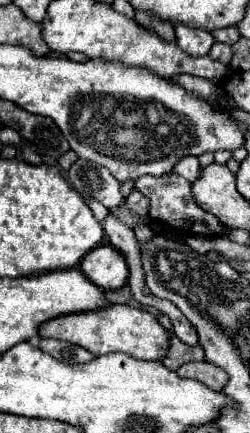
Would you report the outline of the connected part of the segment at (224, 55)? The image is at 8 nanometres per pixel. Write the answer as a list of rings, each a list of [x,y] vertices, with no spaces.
[[[215,42],[213,48],[209,50],[209,56],[211,56],[213,60],[219,60],[219,62],[223,62],[223,64],[229,64],[229,60],[231,60],[231,46]]]

